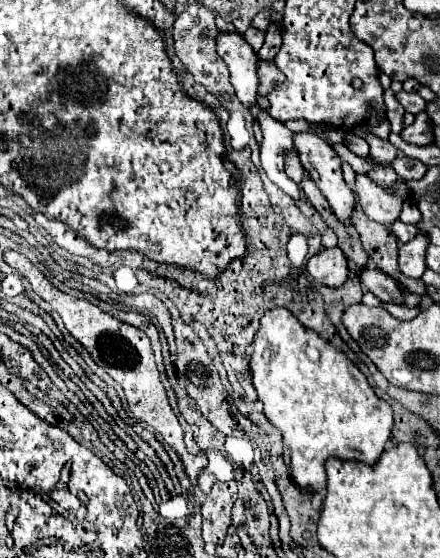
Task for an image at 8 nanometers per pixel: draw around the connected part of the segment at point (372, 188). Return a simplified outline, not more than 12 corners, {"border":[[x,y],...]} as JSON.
{"border":[[357,175],[363,213],[391,227],[399,219],[407,187],[389,193]]}

